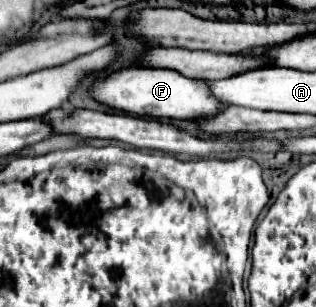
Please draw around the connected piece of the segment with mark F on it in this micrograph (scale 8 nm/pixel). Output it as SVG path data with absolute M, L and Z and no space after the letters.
M123 69L113 73L109 79L93 85L93 97L111 109L123 109L125 113L139 117L161 117L161 119L201 119L215 117L225 111L229 103L213 99L211 89L201 79L189 79L173 69Z

